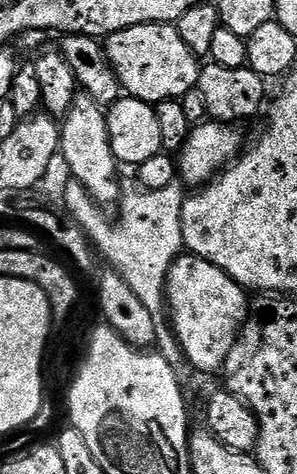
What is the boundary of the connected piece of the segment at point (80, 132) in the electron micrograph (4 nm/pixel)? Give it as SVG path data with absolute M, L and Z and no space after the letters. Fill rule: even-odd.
M77 94L60 123L59 152L66 157L66 162L72 170L72 179L87 189L96 204L109 205L108 203L119 201L120 179L116 176L118 164L114 157L114 149L110 149L108 116L105 108L100 107L98 101L94 101L94 97Z

